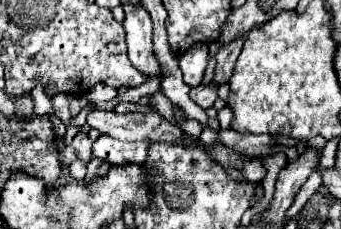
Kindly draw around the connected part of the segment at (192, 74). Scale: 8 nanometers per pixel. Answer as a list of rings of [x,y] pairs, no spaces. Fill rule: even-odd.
[[[197,43],[185,55],[179,57],[179,69],[183,71],[183,81],[189,87],[197,87],[203,81],[203,71],[207,67],[207,43]]]

